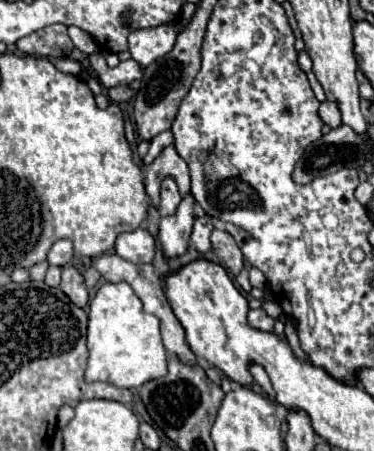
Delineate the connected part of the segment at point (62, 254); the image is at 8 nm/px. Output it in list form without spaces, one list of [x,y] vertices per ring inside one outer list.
[[[67,238],[57,240],[57,242],[51,246],[51,250],[49,250],[49,254],[47,254],[47,260],[49,260],[49,264],[53,264],[53,266],[67,266],[67,264],[73,260],[73,242],[67,240]]]

